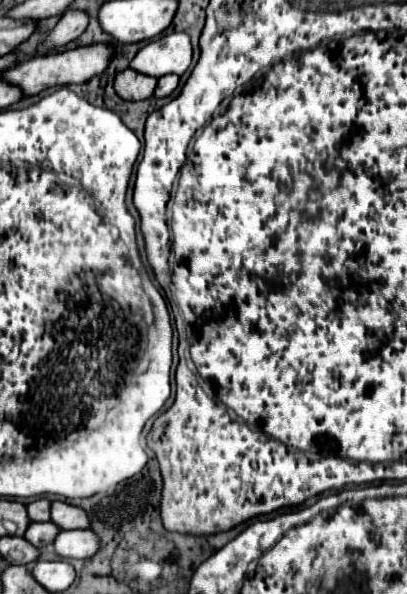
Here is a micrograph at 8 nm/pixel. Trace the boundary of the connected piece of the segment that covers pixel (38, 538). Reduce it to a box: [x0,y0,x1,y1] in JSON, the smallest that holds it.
[24,521,60,549]

